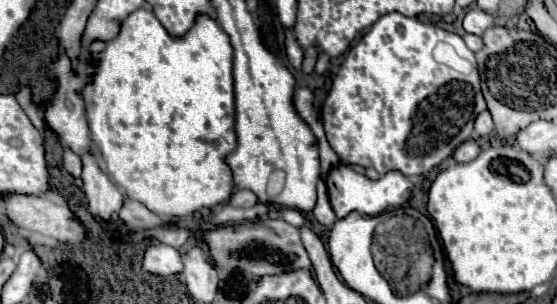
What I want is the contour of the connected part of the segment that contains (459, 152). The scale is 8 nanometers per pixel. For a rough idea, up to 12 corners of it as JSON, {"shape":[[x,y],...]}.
{"shape":[[475,139],[455,149],[453,159],[467,163],[479,157],[483,147]]}

